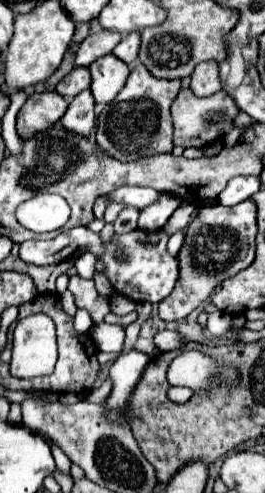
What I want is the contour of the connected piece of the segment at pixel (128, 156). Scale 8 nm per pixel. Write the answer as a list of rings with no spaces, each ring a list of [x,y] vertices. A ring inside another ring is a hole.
[[[141,63],[135,65],[129,73],[125,87],[119,91],[113,103],[101,111],[97,119],[97,145],[109,157],[117,161],[131,163],[143,157],[153,157],[159,153],[173,151],[173,121],[169,107],[177,97],[181,87],[179,79],[155,79]]]

